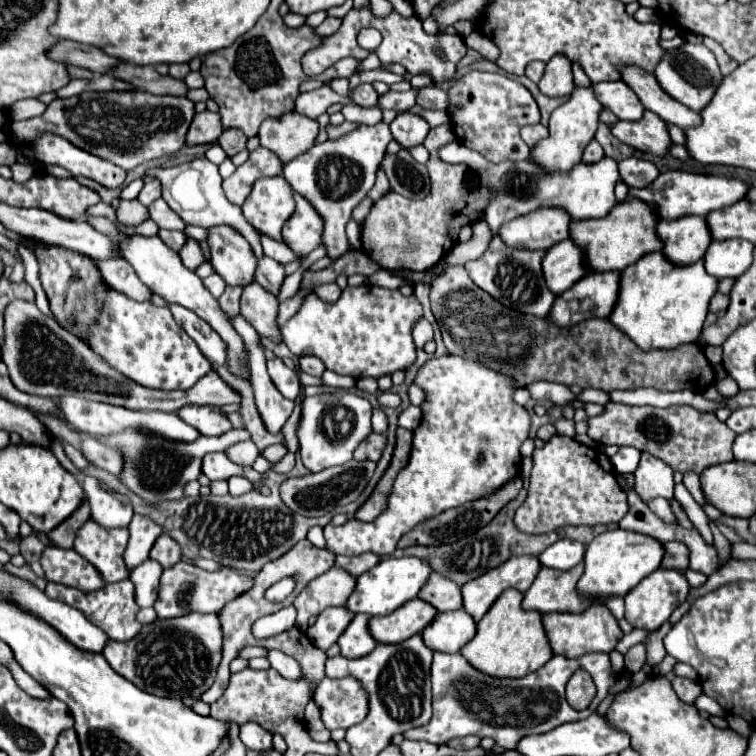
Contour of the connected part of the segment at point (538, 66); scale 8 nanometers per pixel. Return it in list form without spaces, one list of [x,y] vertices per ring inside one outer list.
[[[539,60],[531,62],[531,64],[527,66],[527,70],[525,70],[527,78],[531,78],[533,82],[539,82],[539,80],[541,80],[541,76],[543,76],[543,72],[545,72],[545,64],[543,64],[543,62],[539,62]]]

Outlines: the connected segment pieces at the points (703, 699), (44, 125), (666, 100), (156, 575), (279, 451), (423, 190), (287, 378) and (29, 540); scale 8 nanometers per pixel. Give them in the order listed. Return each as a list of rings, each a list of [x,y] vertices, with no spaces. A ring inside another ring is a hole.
[[[701,694],[701,696],[695,700],[695,708],[697,708],[697,710],[705,710],[705,712],[715,714],[715,716],[725,716],[723,708],[721,708],[713,698],[709,698],[709,696],[705,696],[705,694]]]
[[[125,90],[125,92],[83,92],[73,98],[55,98],[41,116],[13,122],[13,138],[23,144],[35,142],[41,134],[57,134],[81,150],[95,152],[105,160],[121,166],[123,170],[133,170],[137,164],[173,154],[185,146],[185,136],[189,124],[195,116],[195,104],[189,98],[179,96],[155,96],[145,90]],[[149,126],[175,126],[169,130],[159,130],[149,136]]]
[[[623,68],[623,82],[629,84],[629,88],[639,96],[643,106],[651,112],[655,112],[661,120],[675,124],[679,128],[695,128],[701,124],[701,114],[687,108],[685,104],[677,102],[673,96],[669,96],[657,82],[655,76],[647,76],[647,72],[641,72],[641,68]]]
[[[147,558],[143,564],[139,564],[131,572],[129,580],[135,584],[135,598],[141,608],[149,608],[155,604],[161,572],[163,572],[163,568],[153,558]]]
[[[273,444],[273,446],[267,446],[267,448],[261,452],[261,456],[263,456],[263,458],[267,458],[269,462],[279,462],[285,454],[287,454],[287,448],[285,448],[283,444]]]
[[[399,150],[393,156],[385,156],[381,166],[387,172],[393,192],[407,198],[415,198],[415,200],[429,196],[429,190],[431,190],[429,172],[415,158],[411,160],[407,150]]]
[[[279,358],[269,360],[267,370],[269,370],[269,376],[271,376],[273,384],[279,388],[279,392],[289,400],[297,400],[297,396],[301,392],[301,382],[297,378],[297,372],[289,370]]]
[[[32,533],[19,544],[20,553],[26,563],[36,573],[38,577],[45,578],[44,571],[40,564],[40,556],[45,549],[43,543],[37,538],[36,533]]]

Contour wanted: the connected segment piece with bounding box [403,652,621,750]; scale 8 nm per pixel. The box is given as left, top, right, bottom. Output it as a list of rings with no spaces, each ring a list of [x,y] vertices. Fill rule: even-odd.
[[[433,654],[431,682],[433,682],[433,718],[429,724],[411,728],[403,732],[407,740],[427,740],[433,744],[447,744],[453,738],[475,734],[479,738],[491,736],[503,750],[517,748],[519,740],[531,734],[545,734],[557,726],[573,720],[583,720],[591,716],[597,706],[605,700],[609,690],[617,684],[621,676],[613,670],[609,654],[591,654],[583,660],[567,660],[563,656],[553,656],[543,668],[525,678],[491,678],[487,674],[475,672],[459,654]],[[577,668],[585,668],[595,686],[597,696],[587,710],[573,710],[565,698],[565,684]]]

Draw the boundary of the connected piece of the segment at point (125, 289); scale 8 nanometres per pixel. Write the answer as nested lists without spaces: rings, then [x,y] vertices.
[[[105,260],[105,262],[97,262],[105,282],[115,288],[117,292],[123,292],[127,298],[135,300],[135,302],[151,302],[151,288],[147,288],[133,272],[131,264],[127,264],[127,260]]]

